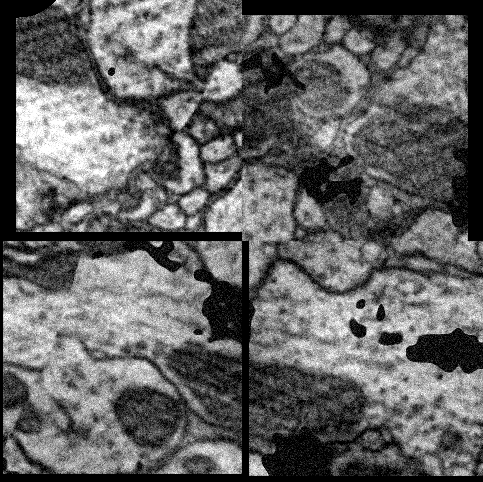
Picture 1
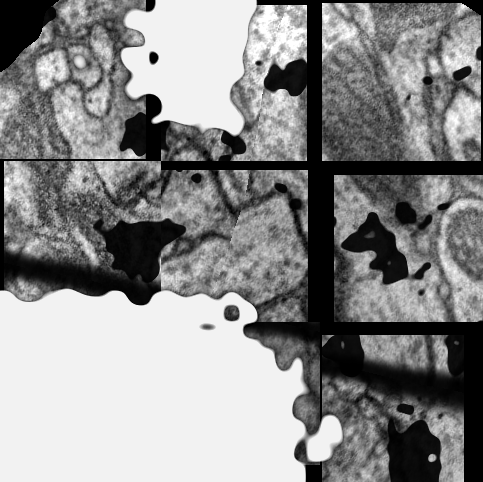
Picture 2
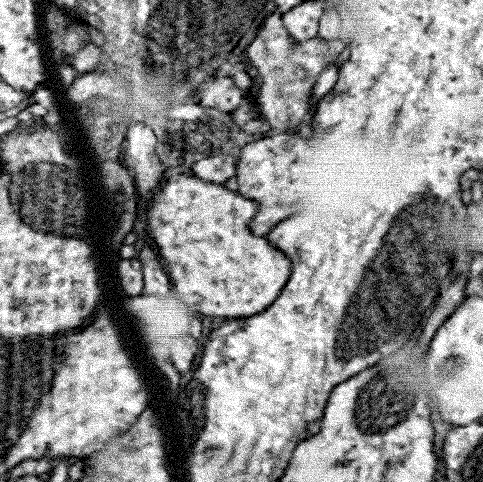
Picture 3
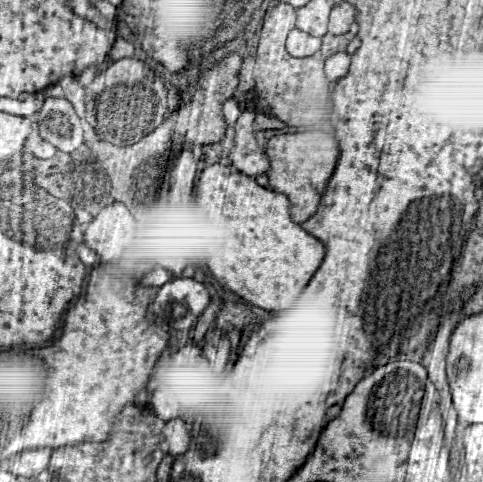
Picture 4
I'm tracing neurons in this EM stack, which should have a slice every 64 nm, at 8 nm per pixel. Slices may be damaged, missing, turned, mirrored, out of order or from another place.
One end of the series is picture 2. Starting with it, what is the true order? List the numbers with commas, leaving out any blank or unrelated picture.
2, 4, 3, 1

